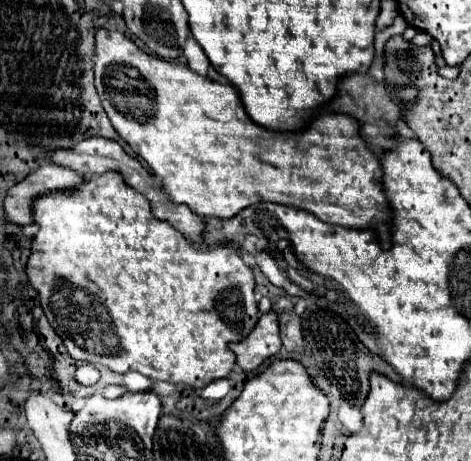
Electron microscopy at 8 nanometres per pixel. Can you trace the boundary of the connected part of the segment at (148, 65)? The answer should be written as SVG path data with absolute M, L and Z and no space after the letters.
M98 29L96 33L94 73L100 101L114 129L150 165L174 203L188 205L200 217L230 219L252 203L272 201L308 211L324 223L348 229L372 229L380 245L384 249L390 247L392 207L384 195L382 165L378 155L360 137L360 125L354 117L342 113L320 115L300 133L260 129L246 115L232 85L214 83L186 65L152 57L120 31L112 29Z

